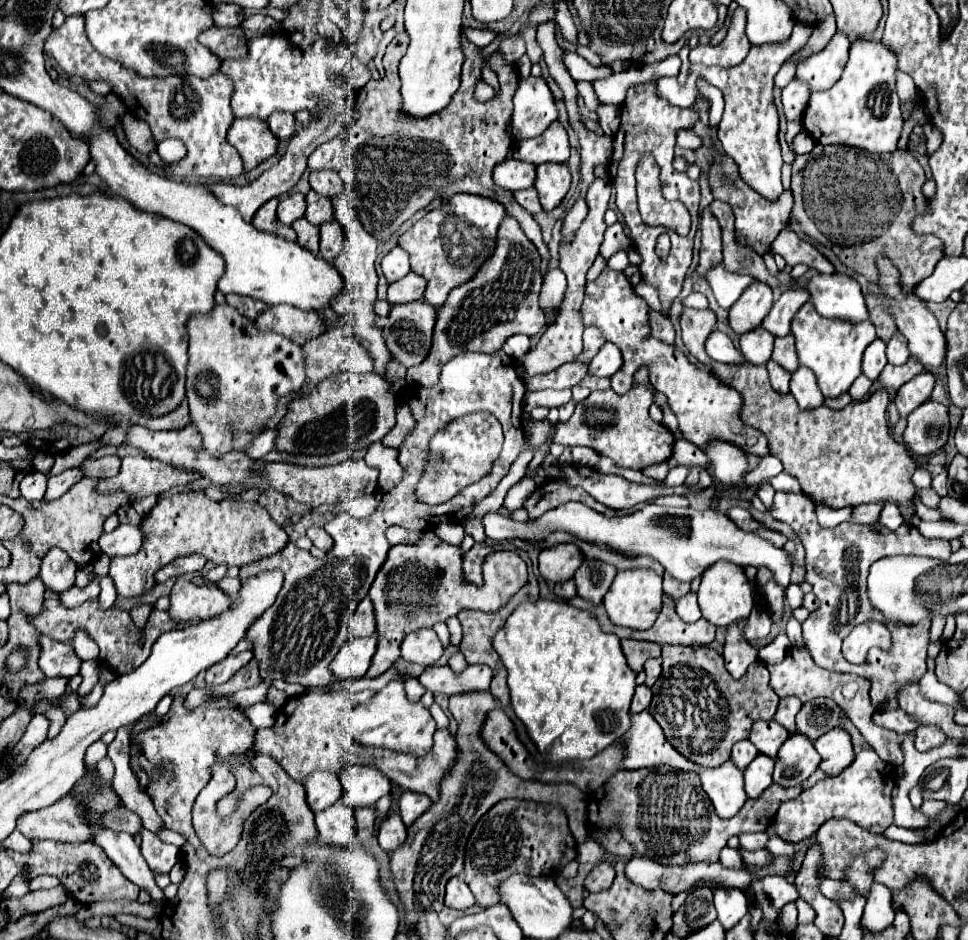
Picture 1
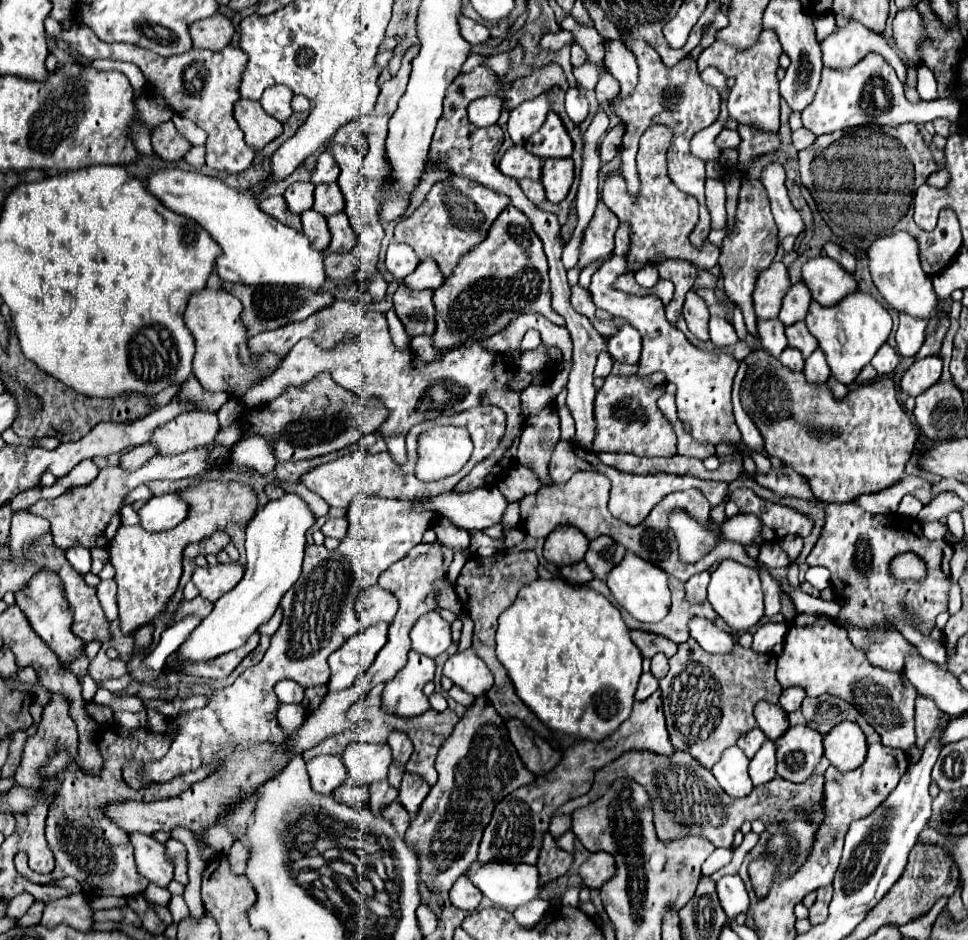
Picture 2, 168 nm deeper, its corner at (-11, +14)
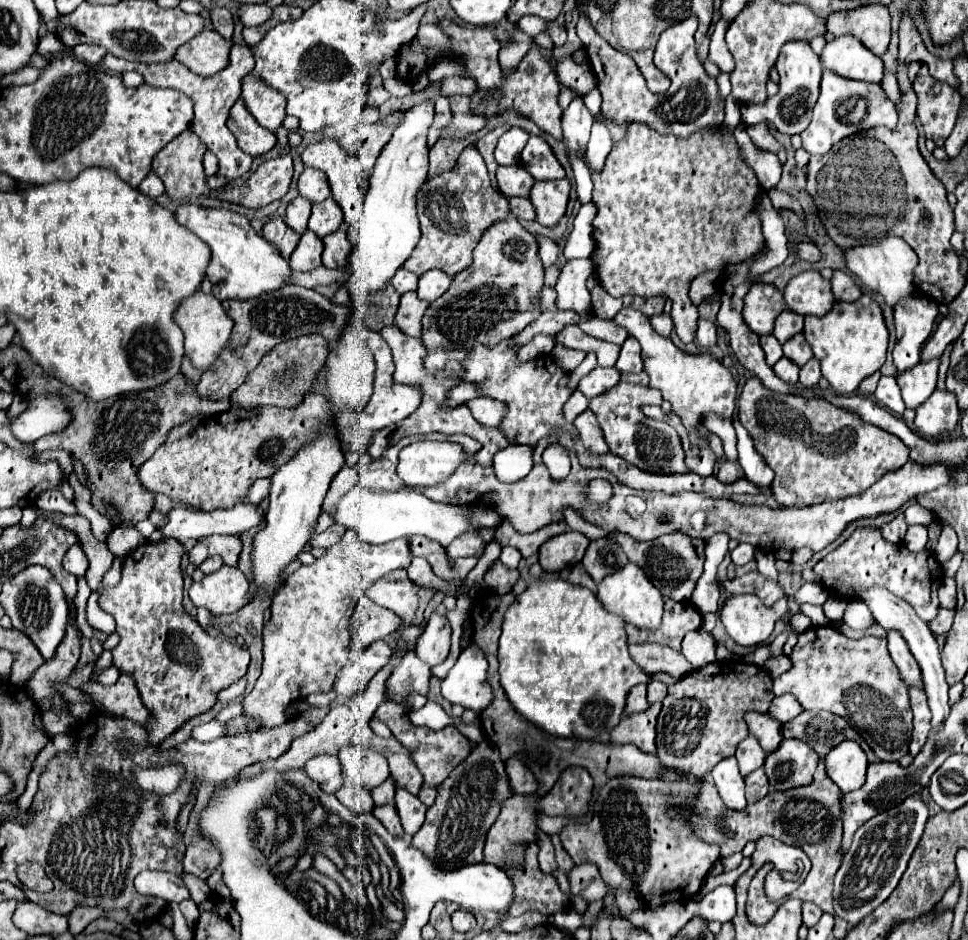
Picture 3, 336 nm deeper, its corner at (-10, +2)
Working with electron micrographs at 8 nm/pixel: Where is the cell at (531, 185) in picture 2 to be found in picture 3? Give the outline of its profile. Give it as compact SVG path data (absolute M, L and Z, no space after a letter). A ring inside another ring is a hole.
M512 197L512 199L510 199L510 207L512 207L512 213L514 213L518 219L534 219L534 207L530 205L530 199Z

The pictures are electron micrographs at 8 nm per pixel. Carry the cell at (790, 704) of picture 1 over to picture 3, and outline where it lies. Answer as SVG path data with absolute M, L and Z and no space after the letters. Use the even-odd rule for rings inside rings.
M780 695L780 697L772 699L772 705L770 705L768 713L774 719L778 719L780 723L788 723L794 717L798 717L800 711L802 711L802 705L798 705L798 701L792 695Z

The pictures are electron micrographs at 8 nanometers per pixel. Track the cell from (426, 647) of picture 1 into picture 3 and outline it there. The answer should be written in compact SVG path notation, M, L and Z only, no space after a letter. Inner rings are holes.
M432 613L424 633L418 637L418 643L414 647L416 657L428 663L430 667L440 665L450 651L450 633L452 631L450 631L448 619Z

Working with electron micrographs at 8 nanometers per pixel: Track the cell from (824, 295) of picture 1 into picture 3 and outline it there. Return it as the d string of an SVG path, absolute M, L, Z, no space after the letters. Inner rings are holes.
M804 271L792 277L784 291L786 307L800 315L826 315L836 303L834 293L830 289L830 281L826 281L818 271Z

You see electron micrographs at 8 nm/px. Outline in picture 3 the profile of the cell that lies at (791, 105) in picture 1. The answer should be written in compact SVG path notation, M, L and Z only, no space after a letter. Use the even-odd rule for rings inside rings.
M788 41L780 51L776 69L780 73L780 83L778 83L780 91L774 97L768 97L768 101L762 105L746 105L746 107L742 105L742 119L748 121L748 125L768 121L780 133L786 133L786 135L802 133L812 119L812 107L820 93L820 79L824 69L822 61L812 51L808 41Z

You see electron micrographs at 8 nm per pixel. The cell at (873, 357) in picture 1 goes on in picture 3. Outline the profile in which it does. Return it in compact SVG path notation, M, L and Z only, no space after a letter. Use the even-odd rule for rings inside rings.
M882 375L880 381L878 381L878 387L874 391L876 399L882 401L892 413L896 415L902 415L904 413L904 401L900 397L900 389L898 389L898 383L896 383L896 377L890 377L890 375Z

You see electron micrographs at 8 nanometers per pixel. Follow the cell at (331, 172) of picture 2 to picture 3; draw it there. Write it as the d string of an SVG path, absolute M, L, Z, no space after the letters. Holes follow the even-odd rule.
M306 169L298 179L298 191L304 199L312 203L320 203L330 197L330 183L326 181L326 173L320 169Z

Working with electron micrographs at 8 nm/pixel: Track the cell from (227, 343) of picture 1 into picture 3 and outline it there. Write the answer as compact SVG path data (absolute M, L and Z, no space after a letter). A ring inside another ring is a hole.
M196 291L194 295L186 297L178 305L174 319L180 325L180 329L184 331L184 349L186 349L186 357L192 361L192 365L198 371L214 371L218 353L226 345L232 325L234 325L234 321L230 321L230 317L226 315L220 301L214 295L204 295L202 291Z

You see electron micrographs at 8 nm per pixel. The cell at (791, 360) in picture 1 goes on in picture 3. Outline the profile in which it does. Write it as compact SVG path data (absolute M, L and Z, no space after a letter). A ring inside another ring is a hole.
M794 335L792 339L788 339L784 345L784 357L792 359L798 367L806 365L806 361L810 361L814 355L812 355L812 349L808 345L808 341L804 339L804 335Z

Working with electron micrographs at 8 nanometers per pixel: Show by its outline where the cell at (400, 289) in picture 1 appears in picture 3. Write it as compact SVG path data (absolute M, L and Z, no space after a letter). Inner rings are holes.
M438 269L428 271L418 281L418 299L424 299L428 303L436 301L450 287L450 281L452 277L446 275L444 271L438 271Z

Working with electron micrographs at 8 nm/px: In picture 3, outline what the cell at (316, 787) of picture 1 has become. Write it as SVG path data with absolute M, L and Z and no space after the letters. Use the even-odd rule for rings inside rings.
M318 755L312 757L306 767L304 767L306 775L322 785L324 793L336 793L342 787L342 773L340 773L340 763L338 757L334 755Z

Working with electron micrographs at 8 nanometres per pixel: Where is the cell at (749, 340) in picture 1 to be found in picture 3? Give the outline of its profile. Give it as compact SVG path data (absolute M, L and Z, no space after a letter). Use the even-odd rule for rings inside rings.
M762 335L762 337L760 337L760 345L762 345L764 353L766 353L766 363L768 363L770 367L776 365L776 361L784 357L782 345L778 343L778 339L776 339L774 335Z

